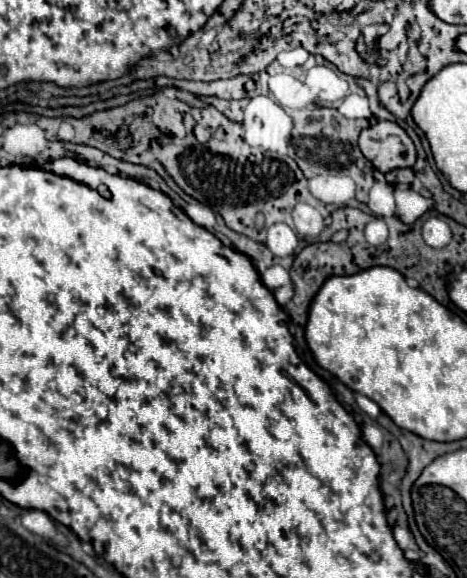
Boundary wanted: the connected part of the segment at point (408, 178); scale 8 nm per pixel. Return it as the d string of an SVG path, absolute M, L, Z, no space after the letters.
M394 169L390 173L386 173L386 181L396 185L396 183L412 183L414 179L414 171L412 169Z

